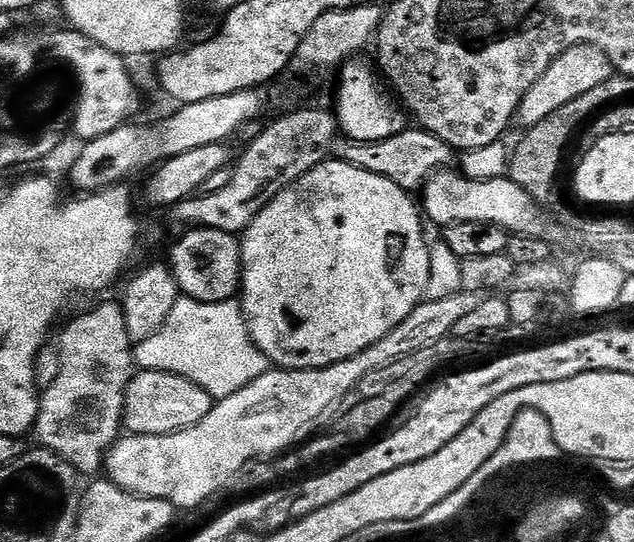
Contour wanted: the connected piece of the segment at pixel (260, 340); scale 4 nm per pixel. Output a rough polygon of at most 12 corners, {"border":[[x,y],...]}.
{"border":[[335,157],[240,239],[269,364],[346,361],[425,302],[413,196]]}

